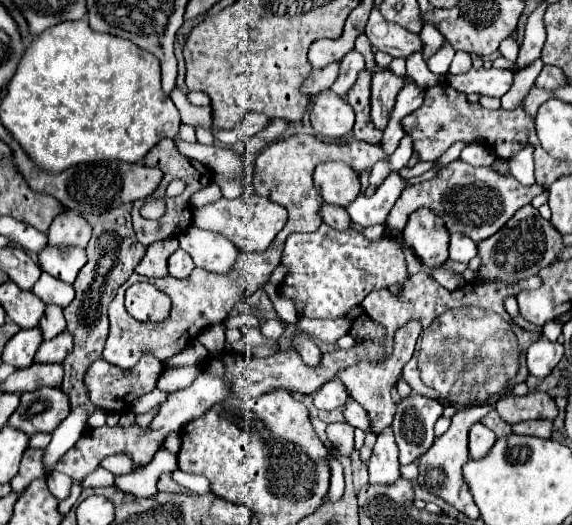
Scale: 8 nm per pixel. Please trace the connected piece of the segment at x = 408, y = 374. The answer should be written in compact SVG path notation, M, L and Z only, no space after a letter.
M411 361L411 363L407 363L407 365L403 367L403 379L413 387L413 391L415 391L415 393L421 393L421 395L425 395L425 397L437 397L437 393L435 393L433 389L425 387L425 385L423 385L423 381L419 379L417 361Z

